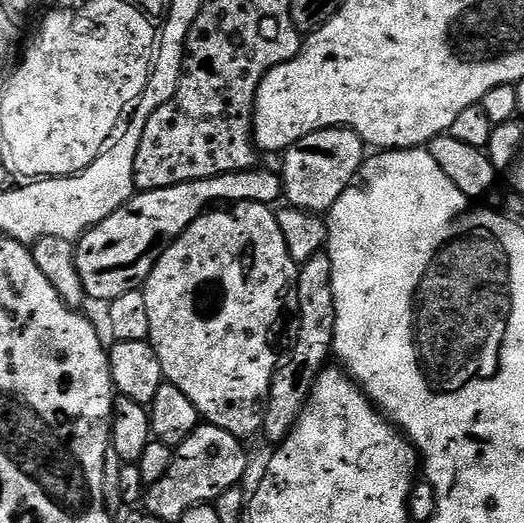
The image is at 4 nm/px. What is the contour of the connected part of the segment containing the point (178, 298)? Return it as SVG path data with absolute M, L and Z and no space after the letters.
M242 202L227 210L205 211L156 259L142 285L150 314L148 340L162 362L164 379L178 386L207 423L247 438L261 431L264 403L278 367L268 335L280 316L284 295L289 295L298 266L286 250L286 238L278 230L276 212L267 204Z

